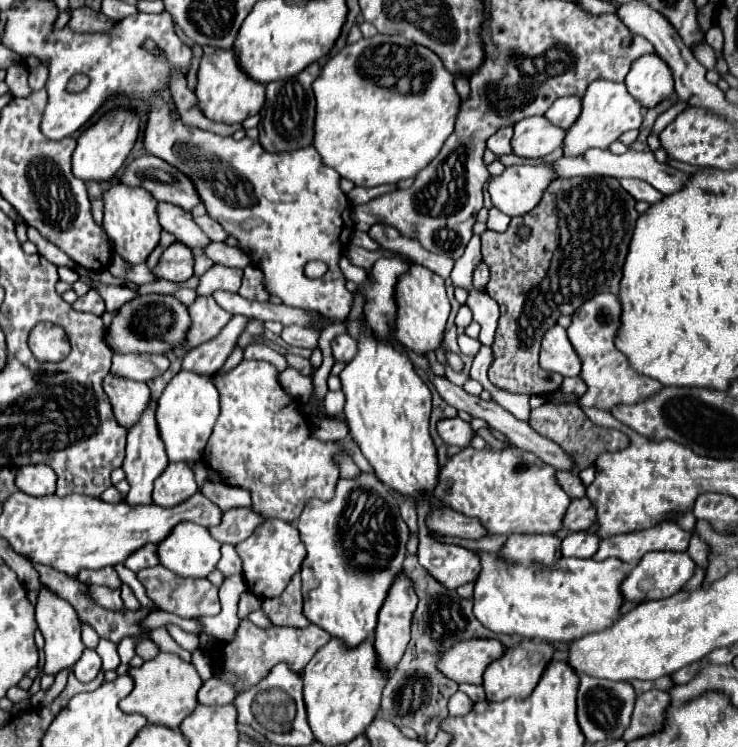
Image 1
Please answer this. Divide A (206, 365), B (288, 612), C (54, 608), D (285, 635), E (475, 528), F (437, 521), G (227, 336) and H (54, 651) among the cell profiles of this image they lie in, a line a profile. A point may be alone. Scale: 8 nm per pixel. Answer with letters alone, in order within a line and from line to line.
A G
B
C H
D
E F

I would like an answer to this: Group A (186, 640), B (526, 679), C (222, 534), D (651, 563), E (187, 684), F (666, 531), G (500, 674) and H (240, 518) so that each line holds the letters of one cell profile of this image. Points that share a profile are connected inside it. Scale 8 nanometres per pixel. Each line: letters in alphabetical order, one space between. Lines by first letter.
A
B G
C H
D
E
F

